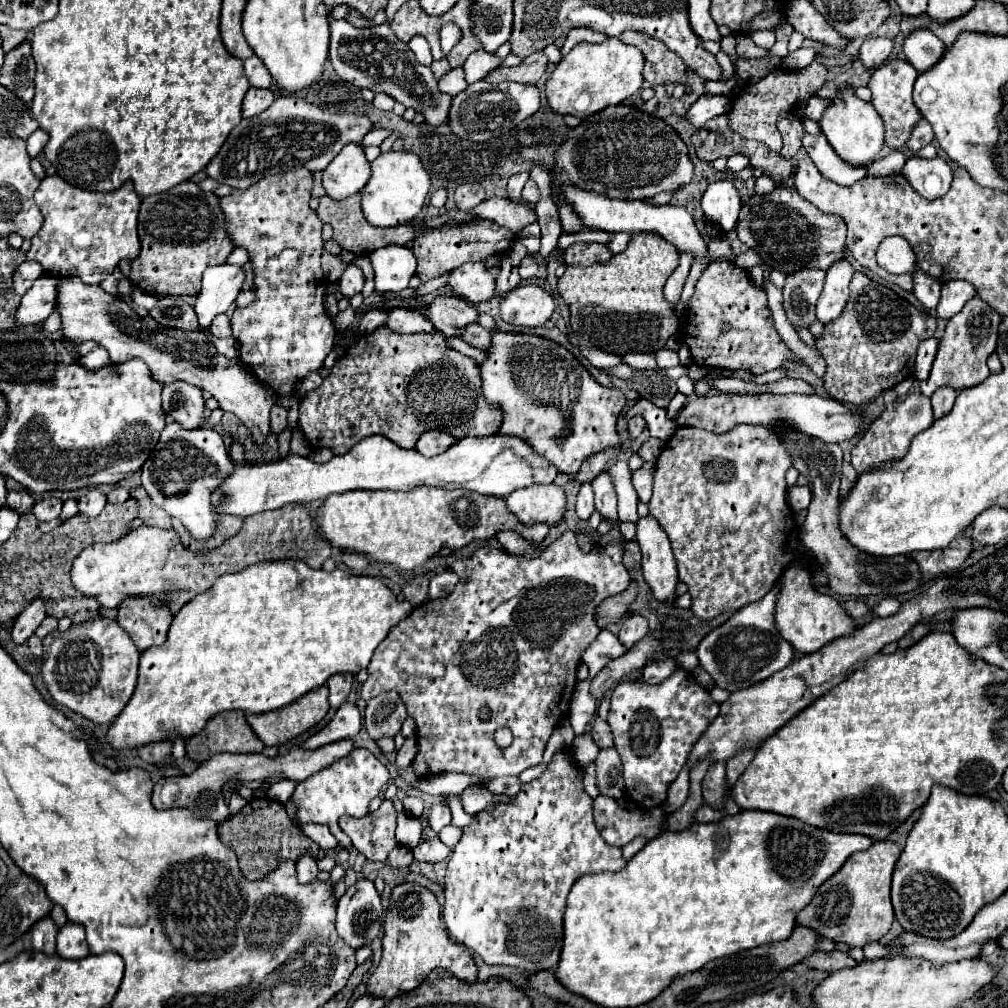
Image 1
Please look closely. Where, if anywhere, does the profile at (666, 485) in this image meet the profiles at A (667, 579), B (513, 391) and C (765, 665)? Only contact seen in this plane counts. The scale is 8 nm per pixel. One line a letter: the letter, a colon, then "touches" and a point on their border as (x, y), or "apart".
A: touches (669, 543)
B: apart
C: touches (754, 601)

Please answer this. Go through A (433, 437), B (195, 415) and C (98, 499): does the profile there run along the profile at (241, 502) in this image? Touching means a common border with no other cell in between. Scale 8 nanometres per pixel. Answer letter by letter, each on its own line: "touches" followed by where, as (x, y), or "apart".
A: touches (434, 455)
B: apart
C: apart

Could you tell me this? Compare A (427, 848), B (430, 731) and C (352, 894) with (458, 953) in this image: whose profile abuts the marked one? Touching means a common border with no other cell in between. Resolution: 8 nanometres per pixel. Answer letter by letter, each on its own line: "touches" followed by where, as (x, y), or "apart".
A: apart
B: apart
C: touches (383, 917)

